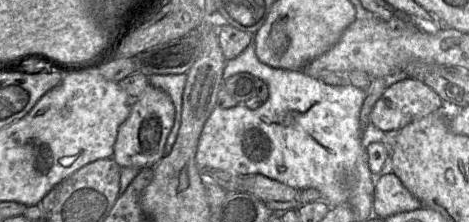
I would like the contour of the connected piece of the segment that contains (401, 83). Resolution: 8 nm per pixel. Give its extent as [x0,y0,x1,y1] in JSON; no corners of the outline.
[370,77,443,132]

